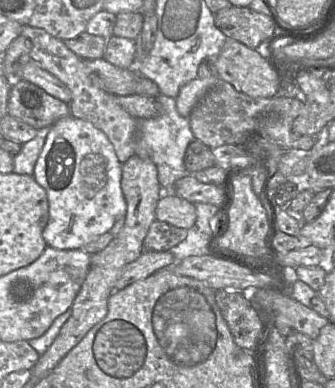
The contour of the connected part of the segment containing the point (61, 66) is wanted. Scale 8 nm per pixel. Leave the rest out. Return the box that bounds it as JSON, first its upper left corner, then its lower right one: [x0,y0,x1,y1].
[21,25,139,164]

